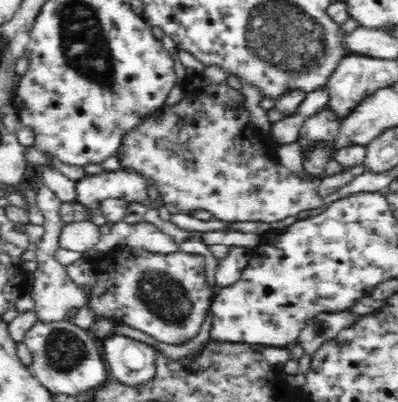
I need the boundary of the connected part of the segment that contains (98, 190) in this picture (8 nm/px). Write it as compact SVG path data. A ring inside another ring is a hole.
M119 169L116 172L86 174L76 181L75 203L86 209L86 219L97 226L107 221L101 212L106 199L123 199L128 204L139 202L145 206L150 203L147 183L138 173Z

